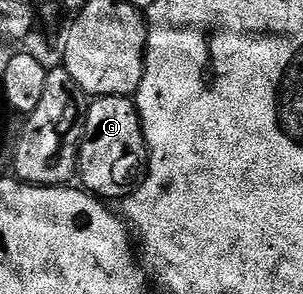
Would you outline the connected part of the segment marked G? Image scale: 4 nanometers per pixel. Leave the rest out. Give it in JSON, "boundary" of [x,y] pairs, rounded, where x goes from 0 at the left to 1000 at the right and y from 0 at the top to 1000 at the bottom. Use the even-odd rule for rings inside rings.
{"boundary":[[[317,330],[287,361],[287,415],[261,493],[254,602],[284,653],[330,673],[422,670],[459,626],[485,558],[485,476],[459,367],[432,330]]]}

